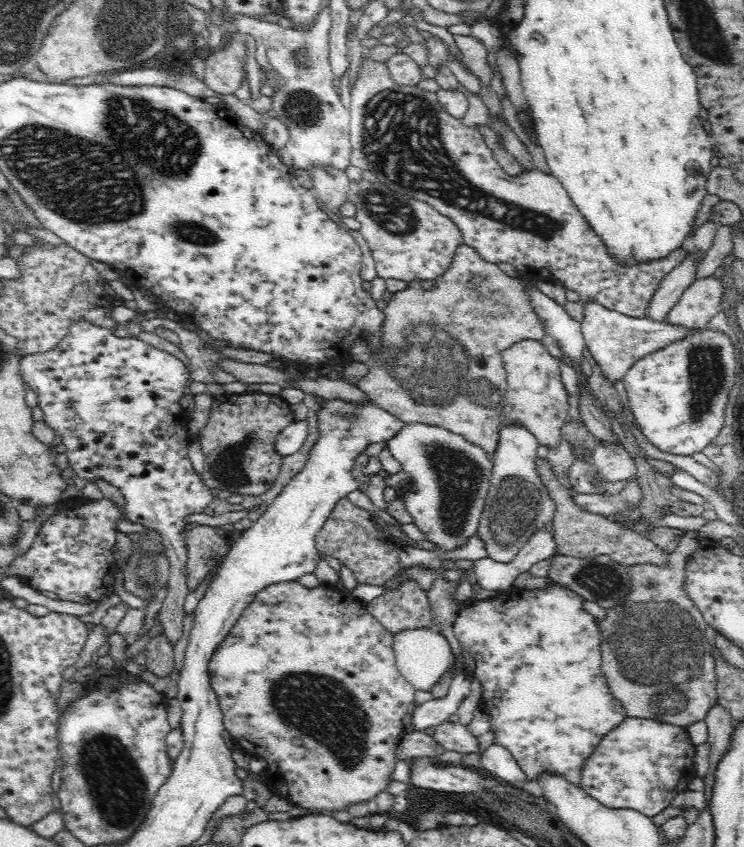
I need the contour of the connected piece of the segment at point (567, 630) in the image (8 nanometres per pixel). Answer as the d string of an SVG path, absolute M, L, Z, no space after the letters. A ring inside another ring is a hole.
M545 576L544 582L540 582L538 586L532 586L532 588L524 586L524 588L514 588L513 590L514 592L496 592L492 598L486 598L486 600L478 600L478 598L473 597L472 600L459 604L460 608L458 608L456 616L450 622L450 634L456 640L456 670L464 674L469 682L474 682L474 686L482 692L479 710L484 712L484 716L486 716L488 734L492 736L490 742L504 748L510 754L510 758L514 758L514 764L518 766L518 770L528 780L538 781L542 779L542 776L553 774L578 788L583 764L594 745L598 742L599 736L602 736L602 733L618 724L626 716L621 701L617 700L610 691L605 674L601 669L599 647L601 632L598 619L584 607L584 599L576 590L570 588L570 585L566 585L566 583L554 580L551 576Z

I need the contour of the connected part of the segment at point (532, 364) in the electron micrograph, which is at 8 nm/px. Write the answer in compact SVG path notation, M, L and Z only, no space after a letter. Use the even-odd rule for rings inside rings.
M520 337L512 341L498 353L499 363L503 368L505 387L502 400L506 404L503 412L506 420L518 420L536 440L546 446L557 445L564 437L559 431L568 420L567 397L560 381L556 360L536 340Z

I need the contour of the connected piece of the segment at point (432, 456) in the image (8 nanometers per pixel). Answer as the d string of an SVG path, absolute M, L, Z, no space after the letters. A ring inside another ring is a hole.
M420 421L408 424L404 422L404 426L398 432L394 432L394 436L385 440L385 445L394 459L402 465L403 470L411 475L414 486L418 489L406 492L402 498L406 510L412 515L412 522L426 534L425 538L429 538L438 546L452 548L464 542L468 534L476 532L477 529L472 528L476 528L476 518L488 492L486 482L490 476L491 458L486 457L478 447L470 445L470 442L464 441L462 437Z

